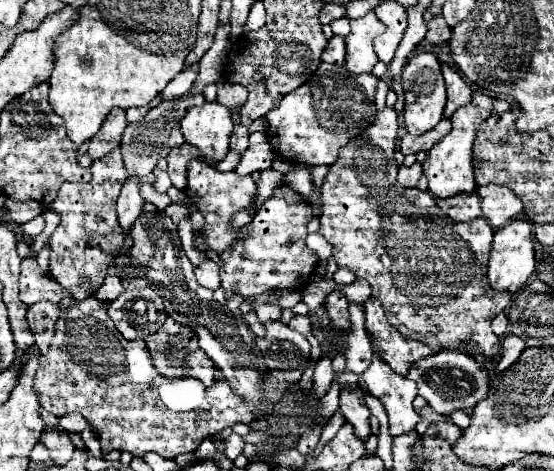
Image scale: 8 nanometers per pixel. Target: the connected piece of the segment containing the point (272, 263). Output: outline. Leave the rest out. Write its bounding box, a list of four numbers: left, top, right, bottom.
[220,186,318,296]

